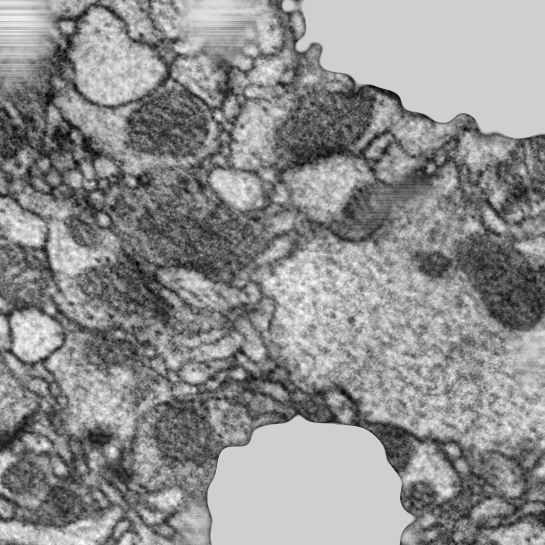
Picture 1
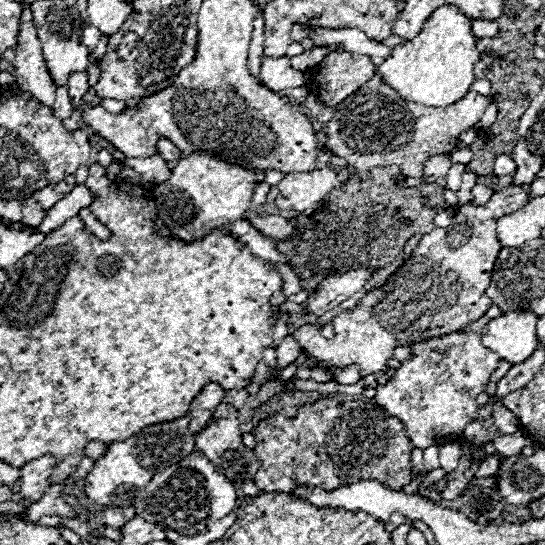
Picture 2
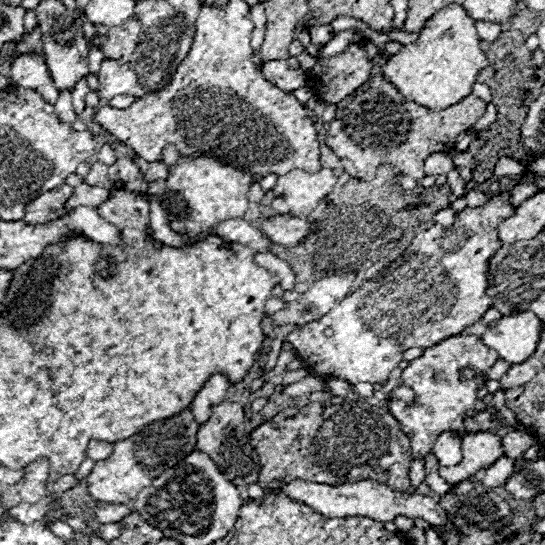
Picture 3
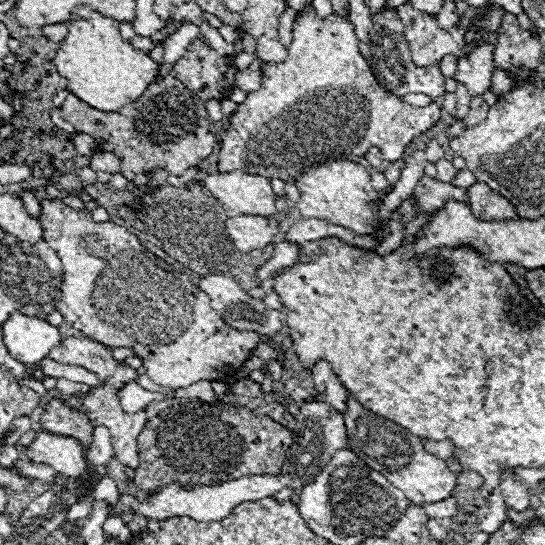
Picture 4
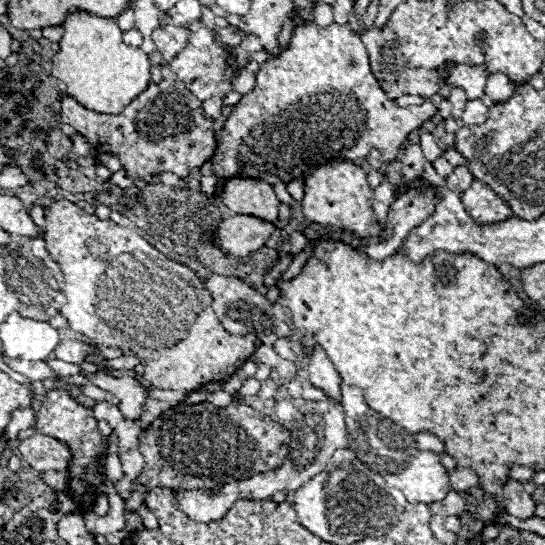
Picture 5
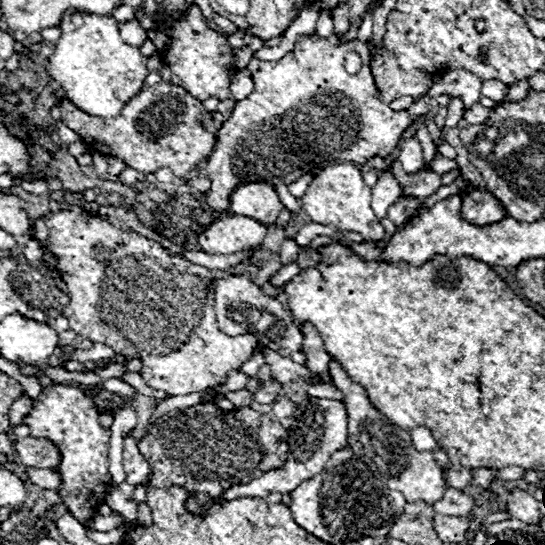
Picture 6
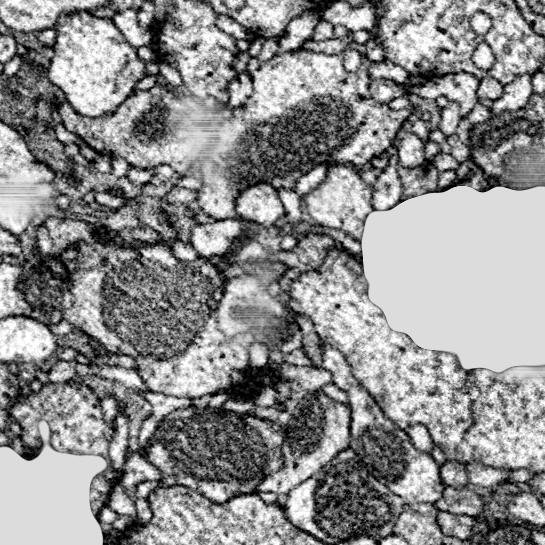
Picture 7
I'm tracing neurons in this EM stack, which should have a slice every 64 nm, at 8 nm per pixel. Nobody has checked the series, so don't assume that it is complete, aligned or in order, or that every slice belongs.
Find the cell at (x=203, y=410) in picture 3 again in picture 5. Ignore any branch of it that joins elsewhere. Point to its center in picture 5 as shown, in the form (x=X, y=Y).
(x=323, y=374)

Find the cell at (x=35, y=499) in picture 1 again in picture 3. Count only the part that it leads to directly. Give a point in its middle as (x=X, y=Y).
(x=531, y=478)

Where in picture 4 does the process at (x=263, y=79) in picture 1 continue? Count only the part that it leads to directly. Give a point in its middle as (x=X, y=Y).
(x=248, y=81)

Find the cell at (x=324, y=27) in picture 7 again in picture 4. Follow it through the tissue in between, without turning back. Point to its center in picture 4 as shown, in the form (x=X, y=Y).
(x=322, y=5)

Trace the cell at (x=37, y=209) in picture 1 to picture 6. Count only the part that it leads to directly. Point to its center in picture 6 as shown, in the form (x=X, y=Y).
(x=115, y=278)

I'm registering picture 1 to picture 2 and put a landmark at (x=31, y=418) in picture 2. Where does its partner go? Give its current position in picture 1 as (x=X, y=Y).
(x=513, y=418)

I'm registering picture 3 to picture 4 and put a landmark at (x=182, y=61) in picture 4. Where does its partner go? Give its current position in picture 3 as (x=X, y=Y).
(x=362, y=61)

